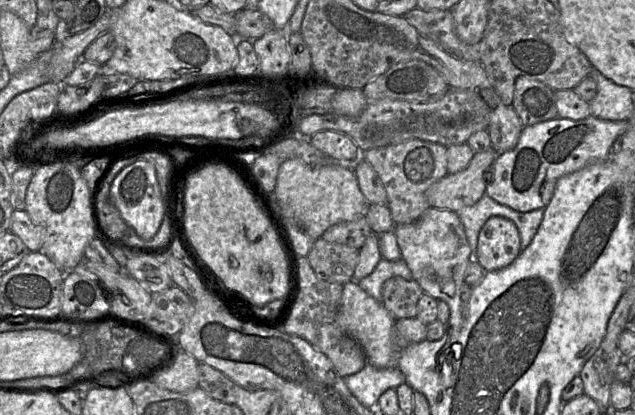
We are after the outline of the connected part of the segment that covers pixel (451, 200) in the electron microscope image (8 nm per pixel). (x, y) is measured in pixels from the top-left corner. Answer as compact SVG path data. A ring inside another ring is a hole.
M492 147L487 151L475 153L472 160L465 169L456 174L448 174L439 181L435 182L426 192L426 198L429 206L437 209L448 209L454 212L458 212L465 207L469 207L477 203L482 198L482 196L486 194L488 177L490 177L488 175L486 180L486 173L490 171L498 155L499 153L496 152Z

